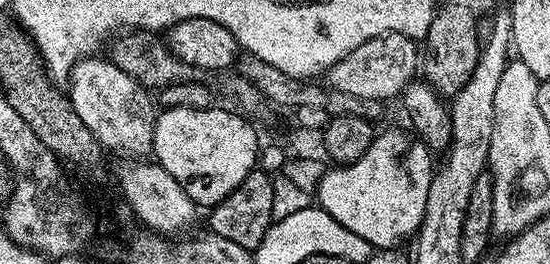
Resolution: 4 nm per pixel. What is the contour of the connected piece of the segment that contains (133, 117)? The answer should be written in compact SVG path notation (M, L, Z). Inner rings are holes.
M84 57L78 59L73 65L69 82L65 87L66 94L71 101L71 107L81 117L81 121L93 133L93 137L99 142L99 146L104 152L116 151L119 157L147 157L153 151L153 133L155 132L155 116L157 114L156 104L149 96L148 88L142 87L133 77L129 77L127 71L119 68L118 62L103 57Z

